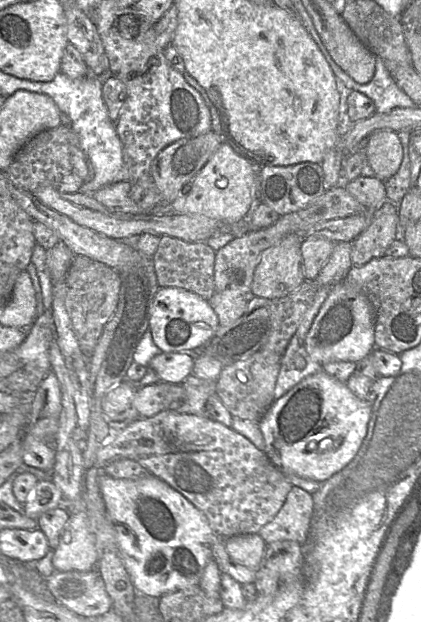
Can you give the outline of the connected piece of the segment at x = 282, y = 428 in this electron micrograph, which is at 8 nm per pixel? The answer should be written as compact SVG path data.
M320 371L275 400L259 420L265 453L284 474L325 481L354 458L366 436L371 413L372 406L358 399L346 383Z

